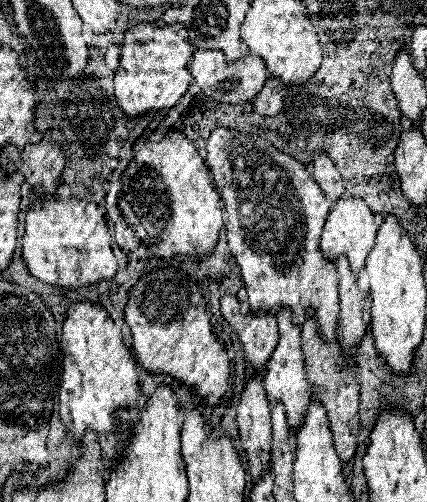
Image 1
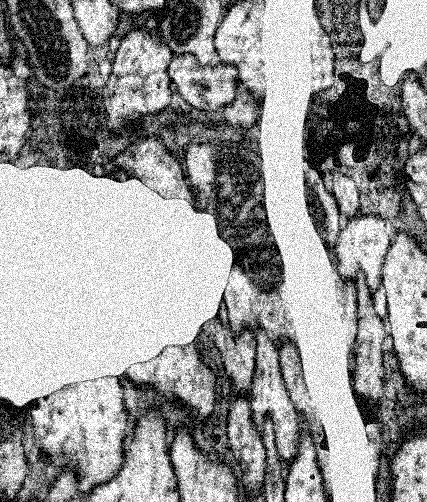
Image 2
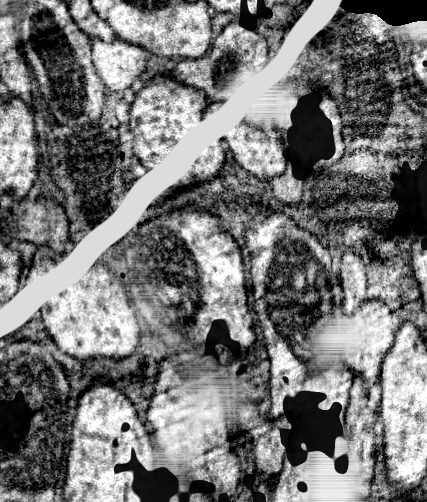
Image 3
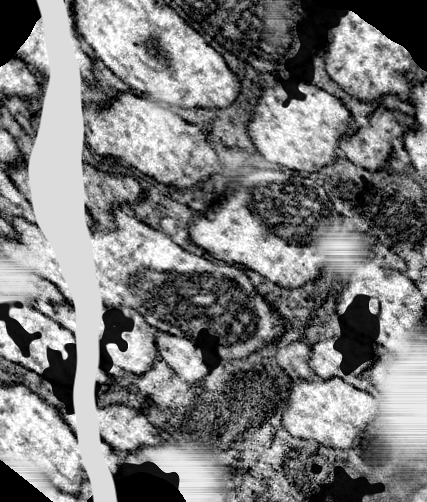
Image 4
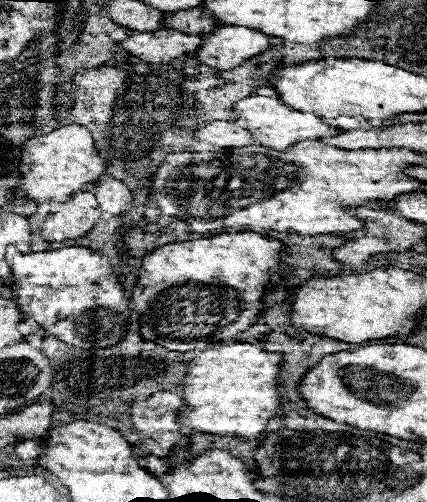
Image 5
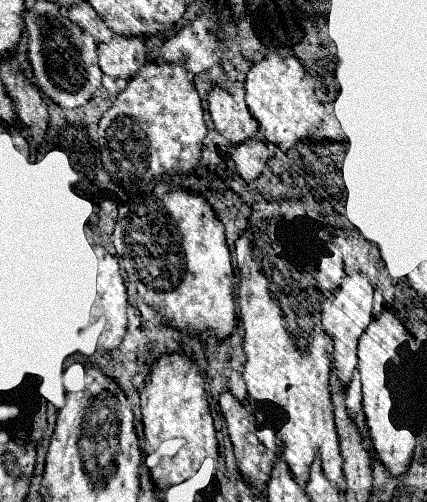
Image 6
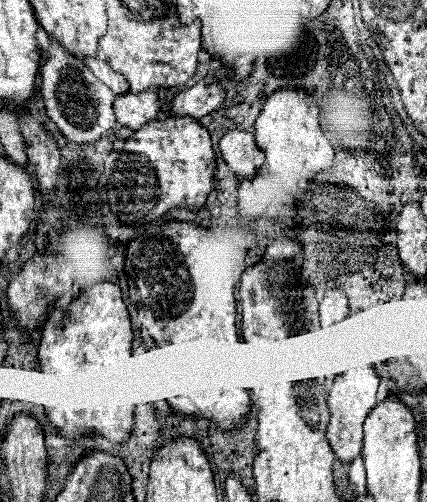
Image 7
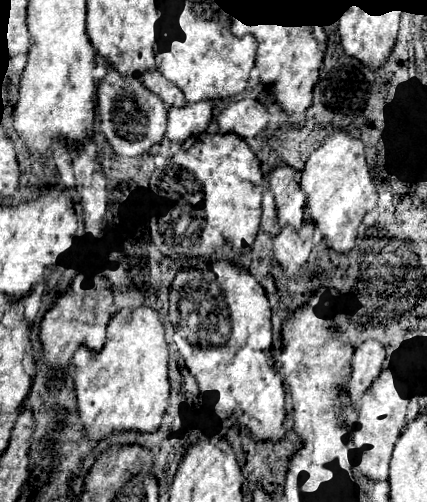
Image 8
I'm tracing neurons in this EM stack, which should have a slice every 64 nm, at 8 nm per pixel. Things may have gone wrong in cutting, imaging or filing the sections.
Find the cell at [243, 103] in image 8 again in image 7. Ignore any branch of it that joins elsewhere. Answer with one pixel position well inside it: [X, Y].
[203, 99]

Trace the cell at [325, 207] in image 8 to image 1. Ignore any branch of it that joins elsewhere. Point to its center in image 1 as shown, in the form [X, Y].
[277, 28]

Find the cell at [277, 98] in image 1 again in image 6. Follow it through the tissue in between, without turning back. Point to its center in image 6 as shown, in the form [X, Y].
[251, 159]

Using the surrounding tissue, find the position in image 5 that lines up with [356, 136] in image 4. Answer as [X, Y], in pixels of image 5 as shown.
[164, 416]

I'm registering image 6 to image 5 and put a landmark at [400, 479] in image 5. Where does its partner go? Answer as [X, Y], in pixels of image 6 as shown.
[9, 463]

